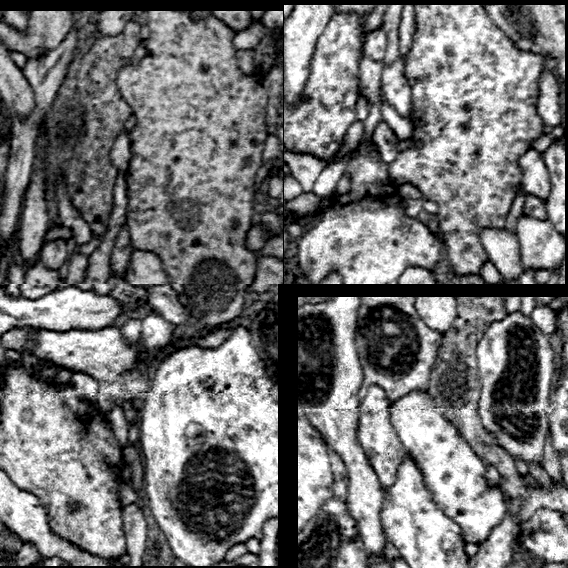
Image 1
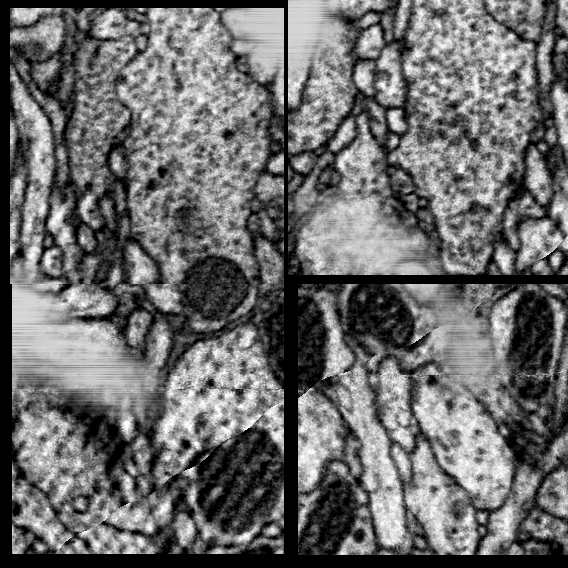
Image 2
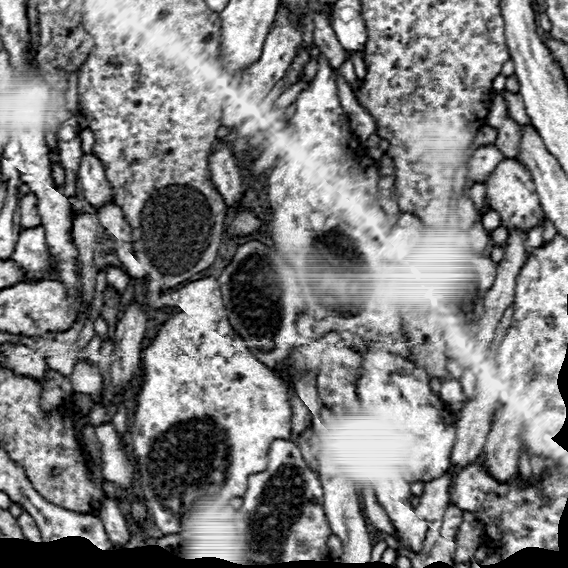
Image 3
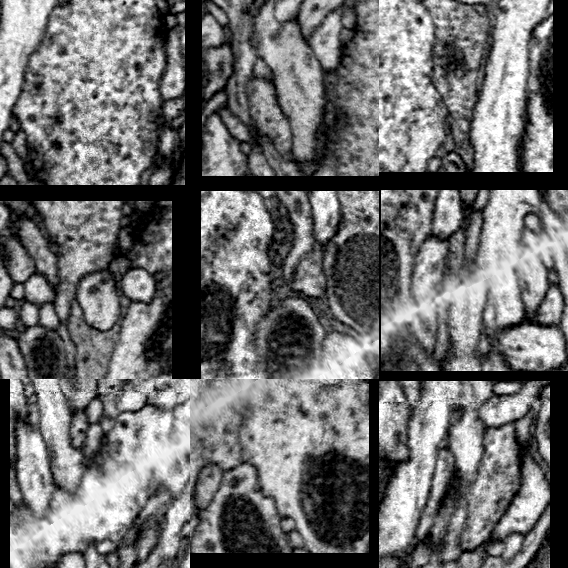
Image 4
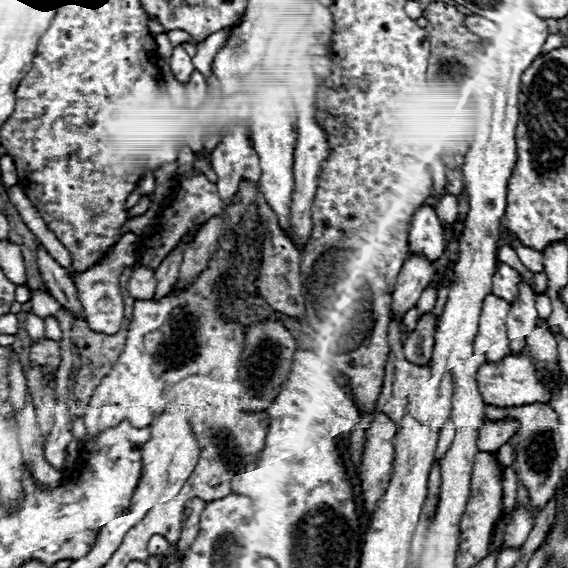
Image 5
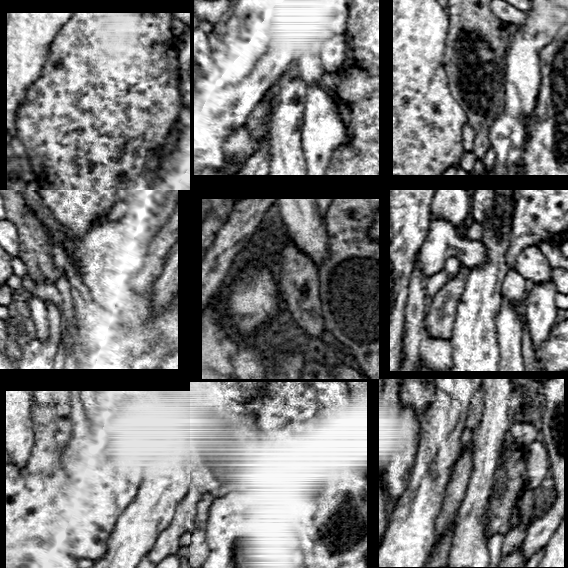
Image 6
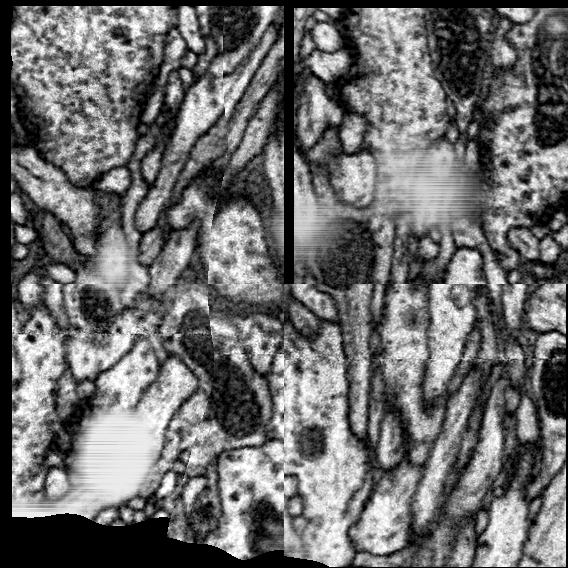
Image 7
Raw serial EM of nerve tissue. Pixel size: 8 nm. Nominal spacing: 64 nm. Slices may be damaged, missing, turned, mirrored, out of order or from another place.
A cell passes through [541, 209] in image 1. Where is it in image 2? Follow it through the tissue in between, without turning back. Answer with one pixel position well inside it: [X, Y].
[527, 207]

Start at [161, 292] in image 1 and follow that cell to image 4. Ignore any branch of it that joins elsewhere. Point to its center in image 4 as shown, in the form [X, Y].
[431, 256]

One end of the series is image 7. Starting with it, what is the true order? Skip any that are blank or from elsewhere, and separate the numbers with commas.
7, 6, 5, 4, 3, 2, 1

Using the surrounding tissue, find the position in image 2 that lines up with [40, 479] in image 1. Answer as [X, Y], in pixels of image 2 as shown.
[46, 475]

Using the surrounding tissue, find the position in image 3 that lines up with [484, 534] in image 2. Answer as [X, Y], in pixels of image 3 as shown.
[417, 503]

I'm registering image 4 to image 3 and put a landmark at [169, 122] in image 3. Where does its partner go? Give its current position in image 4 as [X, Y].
[378, 159]

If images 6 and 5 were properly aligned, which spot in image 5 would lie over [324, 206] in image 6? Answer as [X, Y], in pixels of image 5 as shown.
[306, 200]

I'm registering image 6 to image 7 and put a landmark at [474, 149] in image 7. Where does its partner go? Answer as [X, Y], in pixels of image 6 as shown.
[492, 168]

